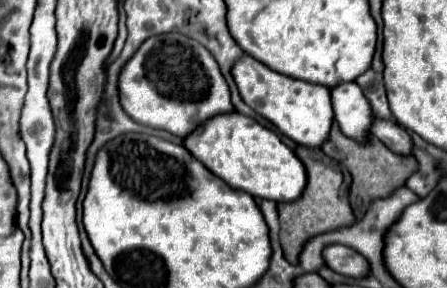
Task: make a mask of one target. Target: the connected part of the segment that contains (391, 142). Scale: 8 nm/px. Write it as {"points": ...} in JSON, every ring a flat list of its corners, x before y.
{"points":[[375,119,371,133,383,141,389,149,393,149,393,153,399,155,413,155,413,139,411,135,397,125,395,121,383,121,383,119]]}

